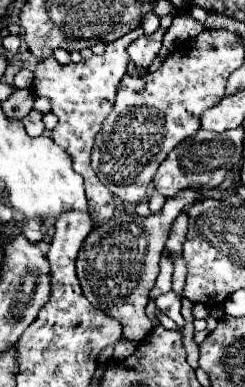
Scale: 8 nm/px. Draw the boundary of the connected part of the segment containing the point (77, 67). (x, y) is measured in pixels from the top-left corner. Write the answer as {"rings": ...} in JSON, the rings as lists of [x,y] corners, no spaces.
{"rings":[[[139,27],[137,31],[123,35],[121,39],[117,39],[113,43],[108,43],[103,55],[93,55],[91,59],[83,59],[81,63],[61,65],[55,57],[49,57],[49,59],[37,63],[33,69],[31,91],[37,97],[47,97],[51,101],[51,113],[55,113],[59,117],[59,125],[51,131],[51,139],[59,147],[69,151],[69,155],[73,157],[75,171],[85,179],[85,193],[87,193],[87,199],[89,199],[89,205],[91,205],[91,211],[93,211],[93,217],[97,219],[97,223],[101,223],[113,215],[115,203],[113,203],[113,193],[109,193],[109,189],[97,179],[95,171],[91,169],[89,155],[93,149],[93,139],[95,139],[97,131],[101,129],[101,123],[113,111],[117,85],[123,79],[123,75],[127,73],[129,57],[127,57],[125,49],[129,43],[133,43],[141,35],[143,35],[143,29]]]}

